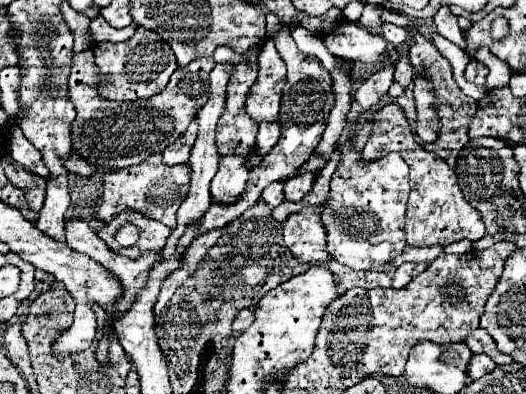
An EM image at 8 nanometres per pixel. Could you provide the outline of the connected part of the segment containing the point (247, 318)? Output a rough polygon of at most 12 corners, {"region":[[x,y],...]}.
{"region":[[241,310],[233,322],[235,332],[243,332],[253,324],[253,312]]}

